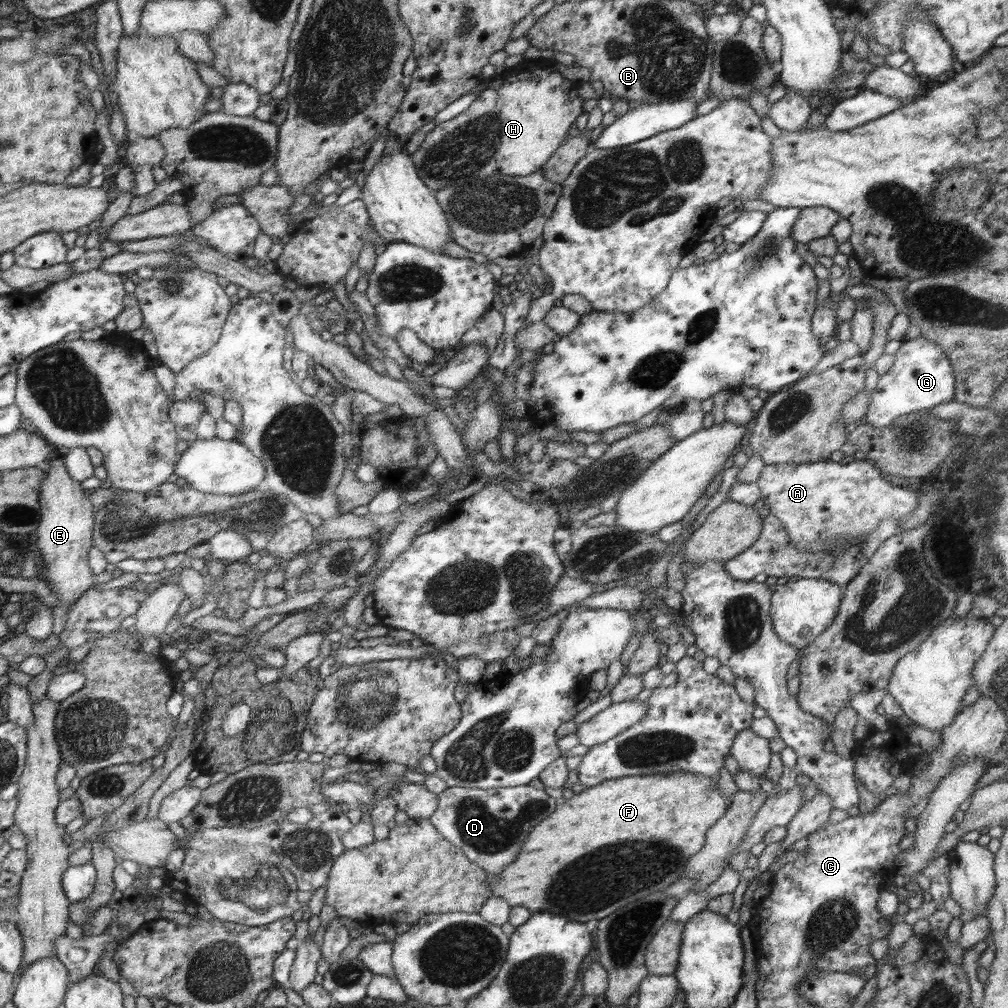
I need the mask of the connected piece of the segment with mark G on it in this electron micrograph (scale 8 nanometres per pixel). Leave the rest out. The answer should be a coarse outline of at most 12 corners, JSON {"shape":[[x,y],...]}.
{"shape":[[902,341],[870,393],[866,424],[955,400],[944,348]]}

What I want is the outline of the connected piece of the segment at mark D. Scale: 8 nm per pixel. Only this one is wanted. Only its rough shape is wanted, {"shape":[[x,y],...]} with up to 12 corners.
{"shape":[[529,785],[449,786],[430,823],[500,874],[558,800]]}

